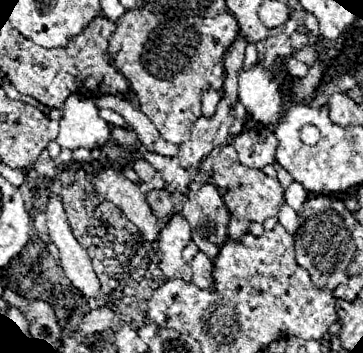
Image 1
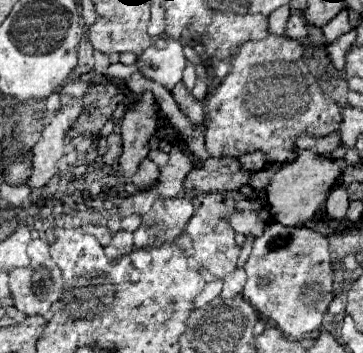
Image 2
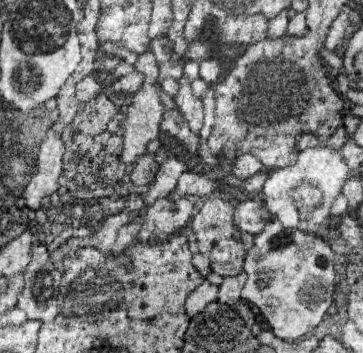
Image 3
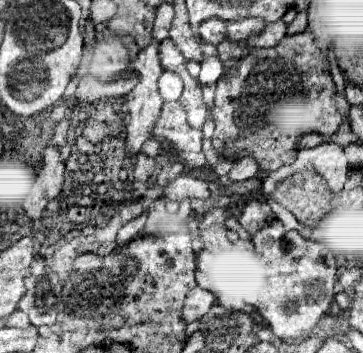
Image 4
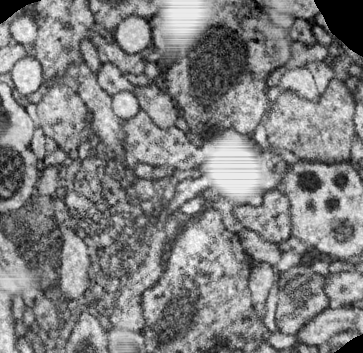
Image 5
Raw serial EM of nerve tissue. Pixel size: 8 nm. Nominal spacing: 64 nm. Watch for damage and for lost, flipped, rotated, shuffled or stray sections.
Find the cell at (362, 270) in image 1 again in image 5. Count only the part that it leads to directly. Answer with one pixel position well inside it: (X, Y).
(302, 298)

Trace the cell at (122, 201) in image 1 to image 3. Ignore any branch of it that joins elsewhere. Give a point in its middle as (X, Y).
(143, 120)

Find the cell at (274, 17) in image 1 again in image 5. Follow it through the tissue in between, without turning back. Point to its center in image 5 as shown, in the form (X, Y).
(302, 31)

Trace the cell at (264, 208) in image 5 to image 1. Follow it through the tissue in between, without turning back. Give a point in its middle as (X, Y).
(250, 194)

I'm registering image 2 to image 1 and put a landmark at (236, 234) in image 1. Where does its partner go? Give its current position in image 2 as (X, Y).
(168, 255)

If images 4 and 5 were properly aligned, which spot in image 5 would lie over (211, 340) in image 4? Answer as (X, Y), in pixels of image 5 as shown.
(292, 301)

